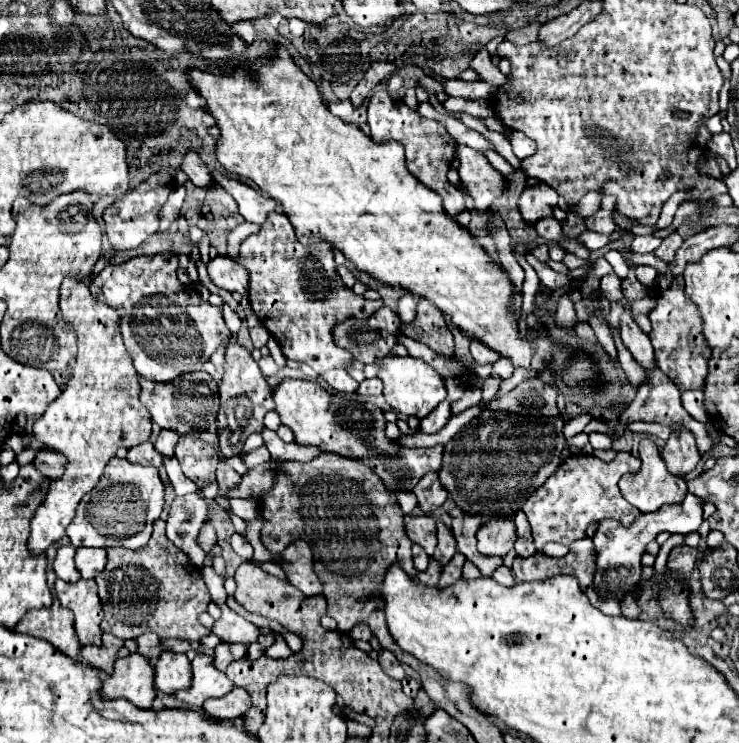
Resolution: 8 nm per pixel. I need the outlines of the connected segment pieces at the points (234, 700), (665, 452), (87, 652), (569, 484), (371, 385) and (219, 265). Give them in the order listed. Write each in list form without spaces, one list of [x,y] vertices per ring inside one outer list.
[[[234,687],[228,695],[218,699],[206,699],[206,703],[202,705],[204,713],[220,719],[238,719],[248,709],[250,709],[250,695],[242,687]]]
[[[672,431],[662,449],[662,459],[668,471],[674,475],[690,473],[698,465],[700,457],[702,455],[696,447],[696,439],[692,431]]]
[[[104,633],[100,647],[88,645],[82,649],[82,659],[88,661],[92,667],[104,671],[104,673],[110,673],[112,665],[116,661],[116,653],[122,649],[122,645],[124,645],[122,639],[118,639],[110,633]]]
[[[620,451],[616,459],[610,463],[584,453],[570,455],[548,479],[550,483],[544,483],[542,487],[534,489],[526,499],[526,503],[522,505],[522,511],[526,513],[532,525],[532,537],[536,549],[542,551],[546,543],[570,545],[576,539],[584,539],[586,527],[592,521],[614,519],[626,527],[632,525],[642,513],[622,497],[618,489],[618,479],[628,471],[638,471],[638,467],[640,459],[626,451]]]
[[[364,379],[356,393],[358,395],[380,395],[382,393],[382,381],[380,379]]]
[[[214,257],[207,264],[207,272],[216,287],[226,291],[238,291],[242,295],[248,293],[248,271],[240,267],[230,257]]]

